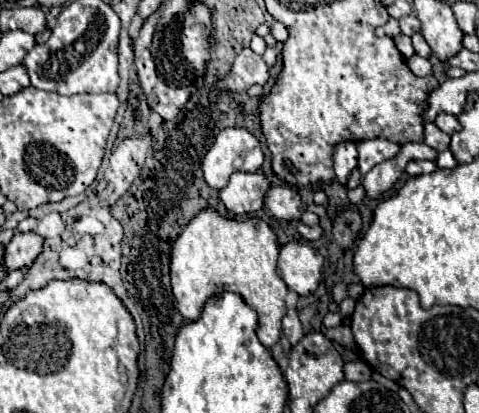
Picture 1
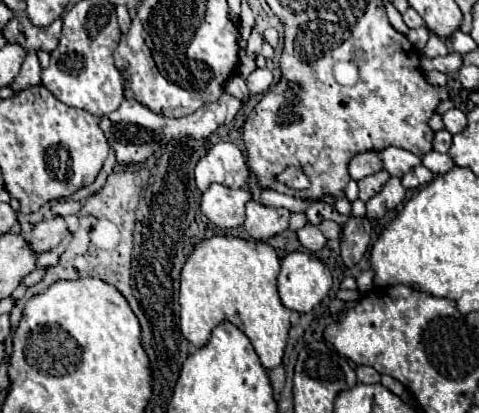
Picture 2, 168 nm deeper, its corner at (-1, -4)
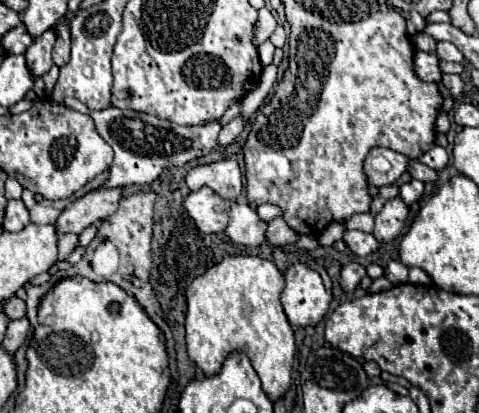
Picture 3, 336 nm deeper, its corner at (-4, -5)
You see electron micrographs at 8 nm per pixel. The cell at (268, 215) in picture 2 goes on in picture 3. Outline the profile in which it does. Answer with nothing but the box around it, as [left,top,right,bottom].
[223,203,267,247]

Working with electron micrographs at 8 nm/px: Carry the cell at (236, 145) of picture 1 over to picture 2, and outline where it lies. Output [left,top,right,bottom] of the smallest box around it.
[196,142,250,192]

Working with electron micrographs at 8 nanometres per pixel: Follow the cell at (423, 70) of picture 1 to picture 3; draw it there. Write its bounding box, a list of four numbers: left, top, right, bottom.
[441,75,463,99]

